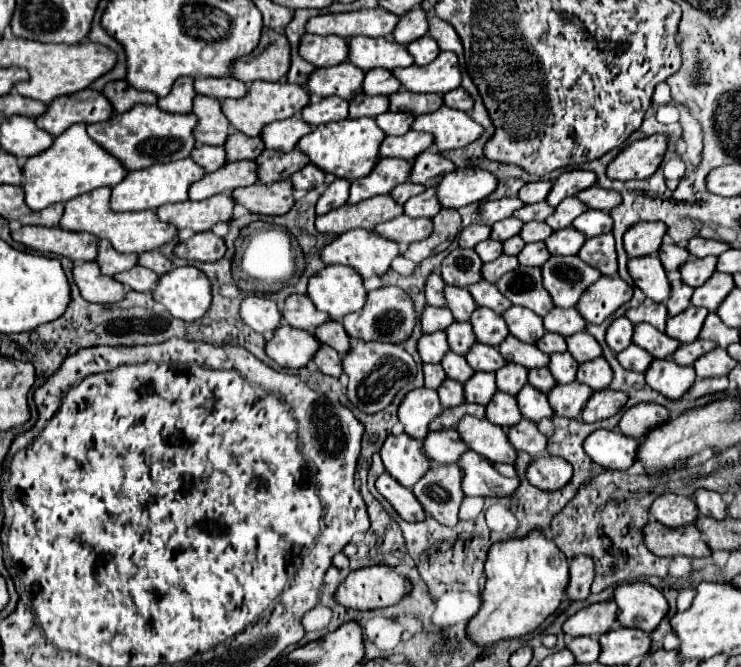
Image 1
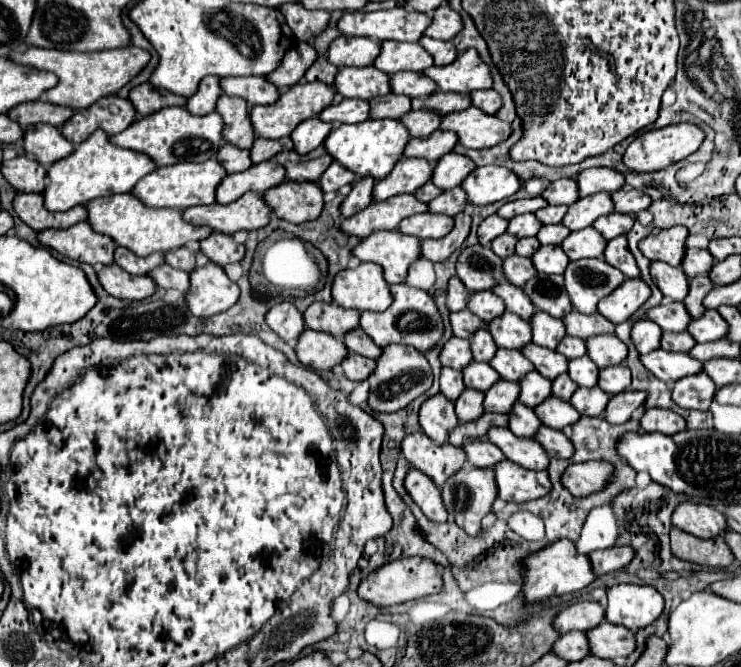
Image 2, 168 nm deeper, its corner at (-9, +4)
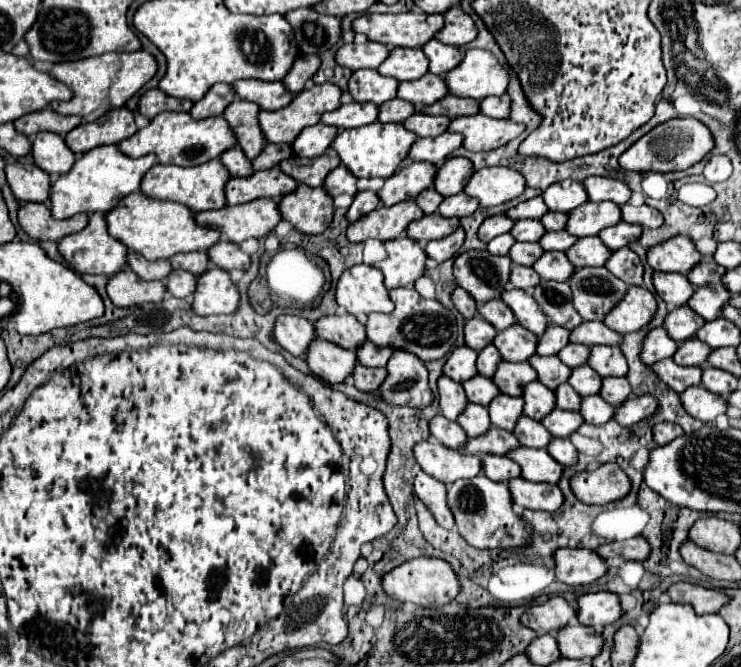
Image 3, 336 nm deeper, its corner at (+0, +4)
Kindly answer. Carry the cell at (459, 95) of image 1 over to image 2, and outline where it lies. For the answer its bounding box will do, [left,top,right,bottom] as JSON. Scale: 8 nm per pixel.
[470,90,500,114]

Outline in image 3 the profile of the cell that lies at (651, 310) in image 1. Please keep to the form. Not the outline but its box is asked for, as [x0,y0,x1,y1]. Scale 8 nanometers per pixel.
[665,306,705,342]

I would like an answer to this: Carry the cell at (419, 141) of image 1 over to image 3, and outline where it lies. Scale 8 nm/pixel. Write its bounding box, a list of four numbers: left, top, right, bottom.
[409,132,463,166]

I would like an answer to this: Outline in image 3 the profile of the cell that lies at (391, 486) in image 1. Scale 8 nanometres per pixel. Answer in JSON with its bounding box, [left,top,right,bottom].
[413,472,455,530]

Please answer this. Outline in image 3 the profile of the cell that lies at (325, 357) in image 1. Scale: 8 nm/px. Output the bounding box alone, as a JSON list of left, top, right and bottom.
[353,364,387,392]

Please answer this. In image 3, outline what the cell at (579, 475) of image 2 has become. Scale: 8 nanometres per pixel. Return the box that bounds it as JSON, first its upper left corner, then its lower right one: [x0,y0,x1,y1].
[573,464,631,506]

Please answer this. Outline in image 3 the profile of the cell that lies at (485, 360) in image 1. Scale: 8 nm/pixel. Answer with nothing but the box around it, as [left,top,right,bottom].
[493,360,537,396]

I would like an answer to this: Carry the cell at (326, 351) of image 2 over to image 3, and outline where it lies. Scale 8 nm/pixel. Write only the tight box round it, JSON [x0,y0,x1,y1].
[305,338,357,386]

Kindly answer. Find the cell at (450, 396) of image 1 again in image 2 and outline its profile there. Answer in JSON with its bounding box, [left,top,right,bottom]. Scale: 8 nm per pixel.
[454,388,482,422]

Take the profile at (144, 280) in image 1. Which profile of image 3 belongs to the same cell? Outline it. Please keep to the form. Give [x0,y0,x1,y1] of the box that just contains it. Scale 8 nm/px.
[167,270,197,298]

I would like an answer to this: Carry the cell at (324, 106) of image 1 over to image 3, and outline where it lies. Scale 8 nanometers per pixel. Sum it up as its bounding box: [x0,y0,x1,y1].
[321,104,379,130]

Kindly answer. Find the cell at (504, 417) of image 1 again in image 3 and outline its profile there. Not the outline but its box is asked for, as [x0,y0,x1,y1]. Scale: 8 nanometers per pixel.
[513,416,553,448]

